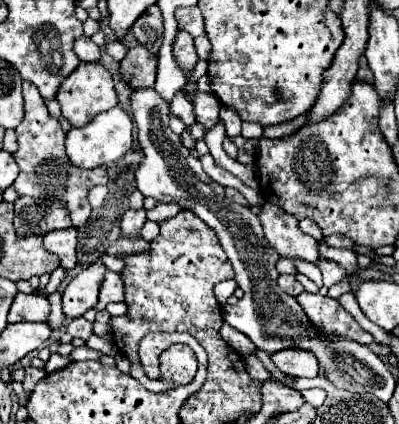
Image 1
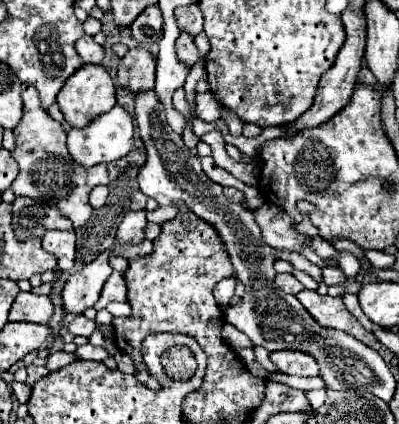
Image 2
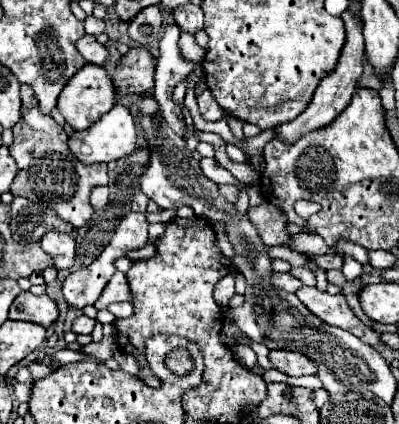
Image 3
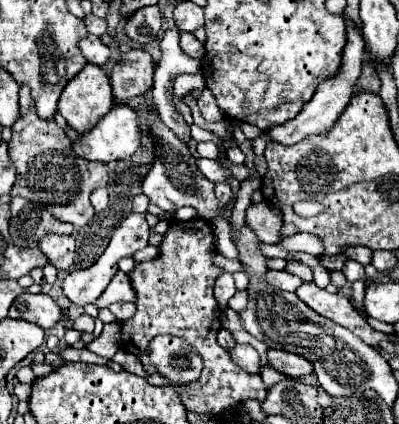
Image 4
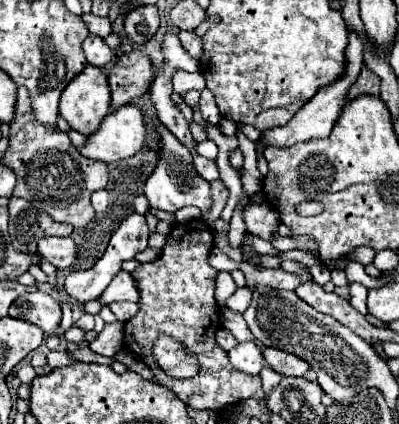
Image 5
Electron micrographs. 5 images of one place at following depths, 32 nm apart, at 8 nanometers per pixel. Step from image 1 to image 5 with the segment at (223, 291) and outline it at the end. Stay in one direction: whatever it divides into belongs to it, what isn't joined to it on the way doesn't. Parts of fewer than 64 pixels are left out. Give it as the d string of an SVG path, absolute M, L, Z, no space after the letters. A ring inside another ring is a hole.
M218 272L218 278L216 278L216 300L218 304L224 306L226 298L236 290L236 284L232 280L232 276L228 272Z

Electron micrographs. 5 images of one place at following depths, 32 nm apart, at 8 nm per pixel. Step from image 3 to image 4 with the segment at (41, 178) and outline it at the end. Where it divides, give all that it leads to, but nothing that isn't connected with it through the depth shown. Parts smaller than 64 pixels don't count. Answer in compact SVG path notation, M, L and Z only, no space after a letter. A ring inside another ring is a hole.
M20 86L20 112L12 126L12 140L8 156L16 168L16 184L12 196L22 196L32 204L46 208L56 220L70 222L74 226L86 226L94 216L90 194L96 188L106 186L108 168L100 162L84 160L72 150L72 142L56 122L46 122L36 116L32 108L32 96L28 86Z

